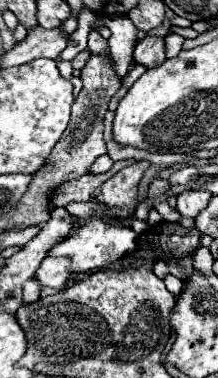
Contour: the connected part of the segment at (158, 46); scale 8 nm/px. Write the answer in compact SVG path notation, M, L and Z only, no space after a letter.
M145 36L133 52L135 64L143 64L145 68L157 68L165 62L165 42L157 36Z

